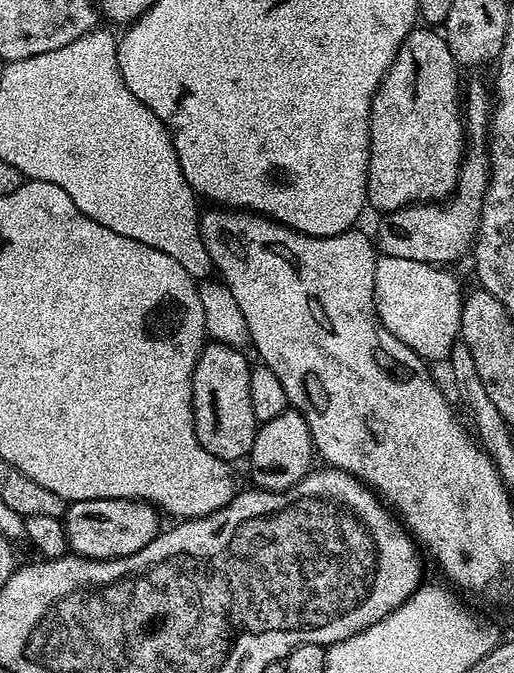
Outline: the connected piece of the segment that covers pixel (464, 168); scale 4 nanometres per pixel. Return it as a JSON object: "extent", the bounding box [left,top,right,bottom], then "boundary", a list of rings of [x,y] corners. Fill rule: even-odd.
{"extent":[374,80,494,266],"boundary":[[[476,80],[472,85],[467,85],[462,96],[464,113],[464,126],[467,132],[466,151],[464,162],[460,165],[460,178],[456,183],[454,195],[447,202],[425,202],[422,204],[409,204],[406,208],[399,208],[387,213],[384,220],[374,231],[374,243],[385,256],[394,258],[410,258],[410,262],[426,262],[437,266],[452,266],[455,260],[460,260],[464,255],[473,251],[476,237],[480,231],[480,215],[484,205],[484,195],[488,189],[488,174],[490,161],[488,158],[488,146],[486,137],[490,132],[490,121],[494,107],[494,96],[482,81]]]}

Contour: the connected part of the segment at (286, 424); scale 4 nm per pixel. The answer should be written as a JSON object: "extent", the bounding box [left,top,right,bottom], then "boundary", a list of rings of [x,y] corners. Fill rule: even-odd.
{"extent":[246,410,314,492],"boundary":[[[289,410],[257,427],[254,446],[246,457],[246,464],[252,467],[252,480],[256,483],[253,485],[257,489],[265,492],[284,492],[308,475],[313,467],[312,460],[314,461],[314,449],[310,425],[301,412]]]}

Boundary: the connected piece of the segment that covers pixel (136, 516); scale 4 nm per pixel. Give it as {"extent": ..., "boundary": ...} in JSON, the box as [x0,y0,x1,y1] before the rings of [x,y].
{"extent":[62,500,162,560],"boundary":[[[73,500],[62,517],[69,549],[88,560],[113,560],[138,554],[162,531],[161,513],[144,500]]]}

